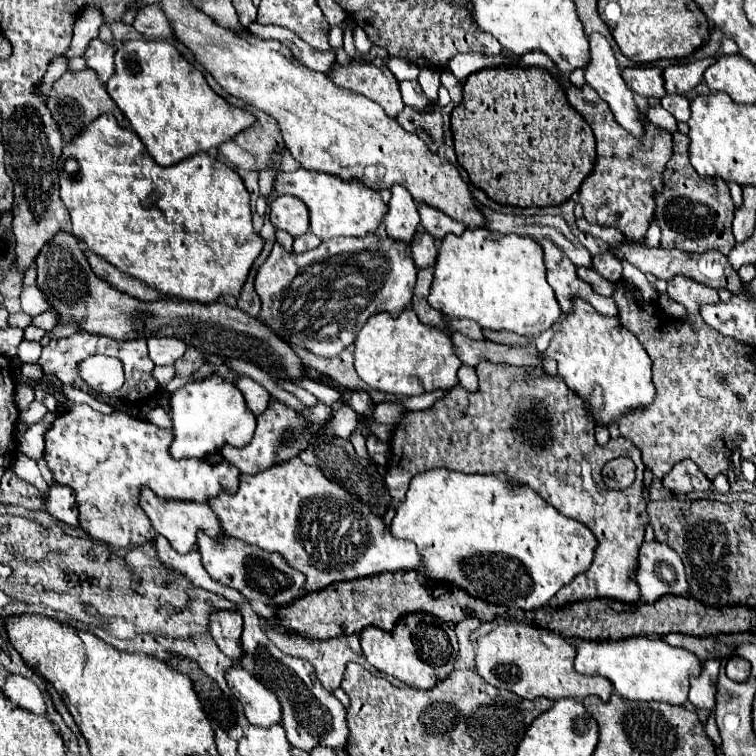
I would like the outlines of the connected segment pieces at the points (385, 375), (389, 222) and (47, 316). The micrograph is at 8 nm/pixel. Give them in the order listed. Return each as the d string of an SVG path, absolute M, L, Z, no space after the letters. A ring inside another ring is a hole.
M409 307L403 309L399 317L393 317L391 313L371 315L355 339L355 369L359 377L369 387L385 393L409 397L455 387L459 367L461 361L455 355L451 337L441 329L421 323Z
M403 185L391 187L391 201L389 201L389 213L385 217L387 235L397 241L409 243L415 235L415 229L419 225L419 211L411 197L411 193Z
M51 309L51 311L41 313L41 315L37 315L37 317L33 319L33 325L43 327L45 331L51 331L57 323L59 323L59 317L55 317L55 311L53 311L53 309Z

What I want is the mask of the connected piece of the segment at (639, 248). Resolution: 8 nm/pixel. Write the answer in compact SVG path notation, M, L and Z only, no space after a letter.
M623 241L619 247L609 247L609 251L617 257L617 259L625 259L629 261L633 267L637 267L643 273L651 273L657 279L673 279L675 275L685 275L695 279L697 283L703 283L707 287L713 289L729 289L731 293L741 293L743 283L737 277L737 271L731 267L731 263L727 261L725 255L721 255L719 251L705 251L705 253L687 253L687 251L679 251L679 249L663 249L663 247L645 247L645 245L637 245L637 243L629 243Z

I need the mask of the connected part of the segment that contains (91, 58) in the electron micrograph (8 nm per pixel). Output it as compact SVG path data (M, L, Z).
M93 39L89 49L85 51L85 59L87 59L87 67L97 71L99 79L103 83L109 81L109 77L113 75L113 57L115 57L117 47L113 43L105 43L101 39Z

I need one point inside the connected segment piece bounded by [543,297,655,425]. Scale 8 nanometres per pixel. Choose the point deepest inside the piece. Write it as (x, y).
(600, 359)

